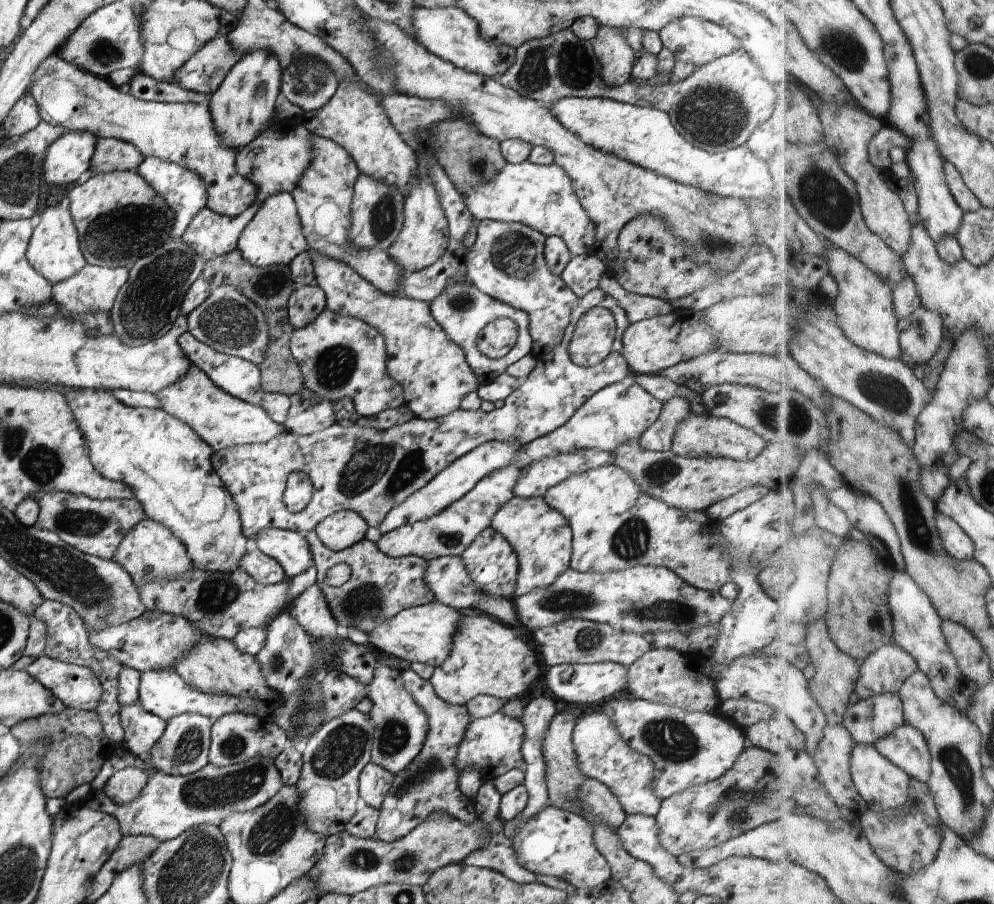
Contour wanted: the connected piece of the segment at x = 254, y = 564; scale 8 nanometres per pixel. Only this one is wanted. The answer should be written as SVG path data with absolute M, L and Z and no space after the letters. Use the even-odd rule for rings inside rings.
M260 549L247 552L240 561L241 569L246 571L252 578L263 585L273 585L288 579L286 571L276 559L270 558Z

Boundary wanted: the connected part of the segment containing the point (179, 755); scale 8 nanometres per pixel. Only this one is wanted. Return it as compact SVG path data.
M182 713L167 721L164 734L151 750L152 766L169 775L189 775L208 764L211 743L210 717L198 713Z

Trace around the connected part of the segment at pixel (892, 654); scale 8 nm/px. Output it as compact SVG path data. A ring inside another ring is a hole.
M897 642L883 646L862 663L855 690L861 699L901 691L906 681L921 670L919 660Z

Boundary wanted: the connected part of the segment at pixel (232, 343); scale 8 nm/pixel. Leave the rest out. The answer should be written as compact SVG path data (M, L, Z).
M220 285L185 319L187 330L194 338L219 353L234 355L259 365L266 356L269 328L263 310L236 287Z

